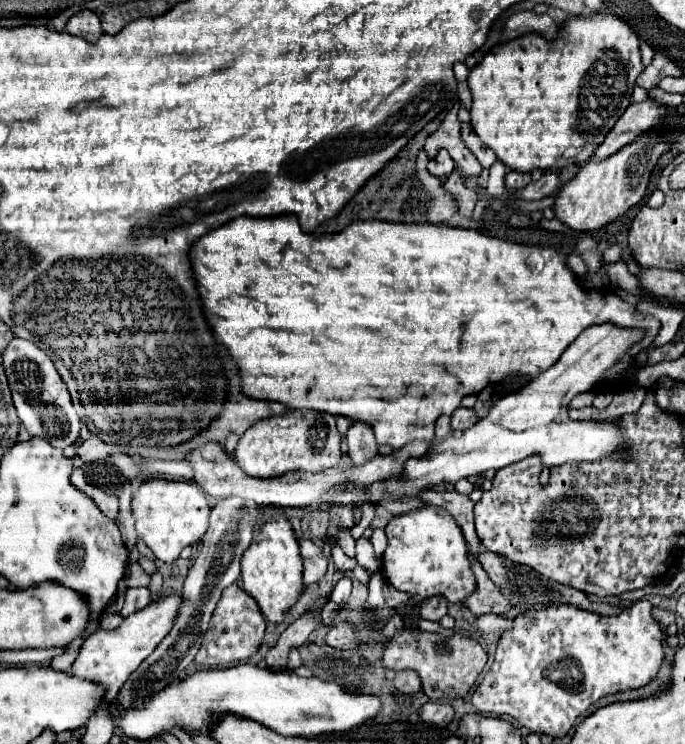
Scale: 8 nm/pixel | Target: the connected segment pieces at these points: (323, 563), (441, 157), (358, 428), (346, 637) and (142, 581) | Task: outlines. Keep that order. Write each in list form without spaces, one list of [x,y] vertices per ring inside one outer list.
[[[302,537],[300,553],[304,559],[304,583],[310,585],[310,583],[322,579],[328,569],[328,557],[322,553],[322,549],[316,547],[310,539]]]
[[[440,151],[436,155],[436,159],[428,161],[428,171],[432,175],[436,175],[440,179],[440,183],[446,183],[448,175],[452,173],[452,169],[454,169],[454,161],[452,161],[452,157],[446,151]]]
[[[356,421],[348,429],[346,439],[348,439],[348,457],[352,465],[362,465],[378,455],[378,443],[374,439],[374,431],[370,431],[366,423]]]
[[[340,623],[336,627],[332,627],[328,631],[328,637],[326,637],[326,643],[330,647],[336,647],[336,649],[344,649],[344,651],[358,651],[358,643],[354,643],[354,627],[350,623]]]
[[[130,563],[126,571],[126,585],[128,587],[148,587],[150,575],[144,573],[144,569],[138,563]]]

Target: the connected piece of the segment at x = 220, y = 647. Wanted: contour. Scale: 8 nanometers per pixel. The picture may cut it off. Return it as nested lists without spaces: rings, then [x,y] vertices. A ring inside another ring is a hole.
[[[232,583],[220,597],[220,609],[212,613],[206,639],[196,655],[196,663],[200,667],[228,667],[238,661],[248,661],[260,649],[264,641],[264,629],[266,619],[256,601],[238,583]]]

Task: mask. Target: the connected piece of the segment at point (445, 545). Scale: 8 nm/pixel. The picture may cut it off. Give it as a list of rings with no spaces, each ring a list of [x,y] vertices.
[[[426,505],[418,511],[404,513],[388,523],[386,535],[388,535],[388,549],[382,555],[382,571],[384,571],[388,585],[392,585],[398,591],[404,591],[412,597],[418,597],[418,599],[428,599],[432,595],[440,595],[440,597],[446,597],[448,603],[464,603],[476,591],[476,579],[472,573],[472,563],[468,559],[464,535],[460,531],[458,523],[452,519],[452,515],[446,513],[442,507]]]

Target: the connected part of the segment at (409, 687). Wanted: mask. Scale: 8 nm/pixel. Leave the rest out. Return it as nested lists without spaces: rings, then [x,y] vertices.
[[[406,669],[406,671],[396,671],[396,677],[394,677],[394,685],[400,693],[406,693],[406,695],[412,695],[412,693],[418,693],[422,689],[420,685],[420,677],[418,673]]]

